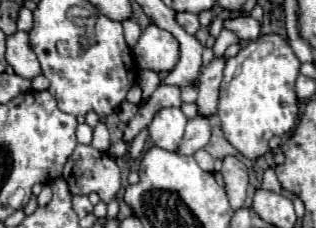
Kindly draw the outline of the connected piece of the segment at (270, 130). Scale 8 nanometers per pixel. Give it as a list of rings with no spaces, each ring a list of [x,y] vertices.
[[[263,35],[249,41],[241,51],[225,61],[223,83],[219,93],[219,119],[225,139],[247,159],[257,159],[269,151],[269,139],[289,133],[299,115],[295,79],[299,59],[289,43],[279,35]]]

